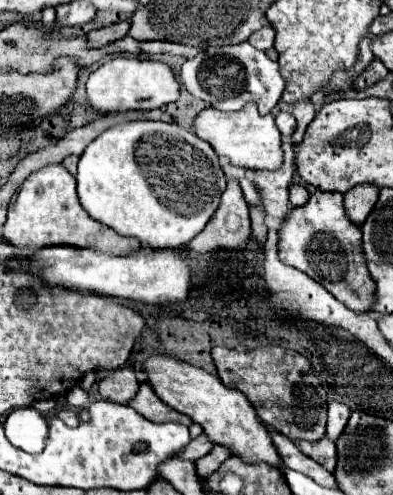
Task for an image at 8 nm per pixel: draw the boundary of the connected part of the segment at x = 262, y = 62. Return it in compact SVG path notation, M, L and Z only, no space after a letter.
M248 41L200 51L194 59L188 59L182 65L180 83L194 97L220 111L238 111L246 105L246 101L256 101L262 115L270 113L278 105L284 91L284 77L280 75L278 63L272 61L264 51L254 49Z

